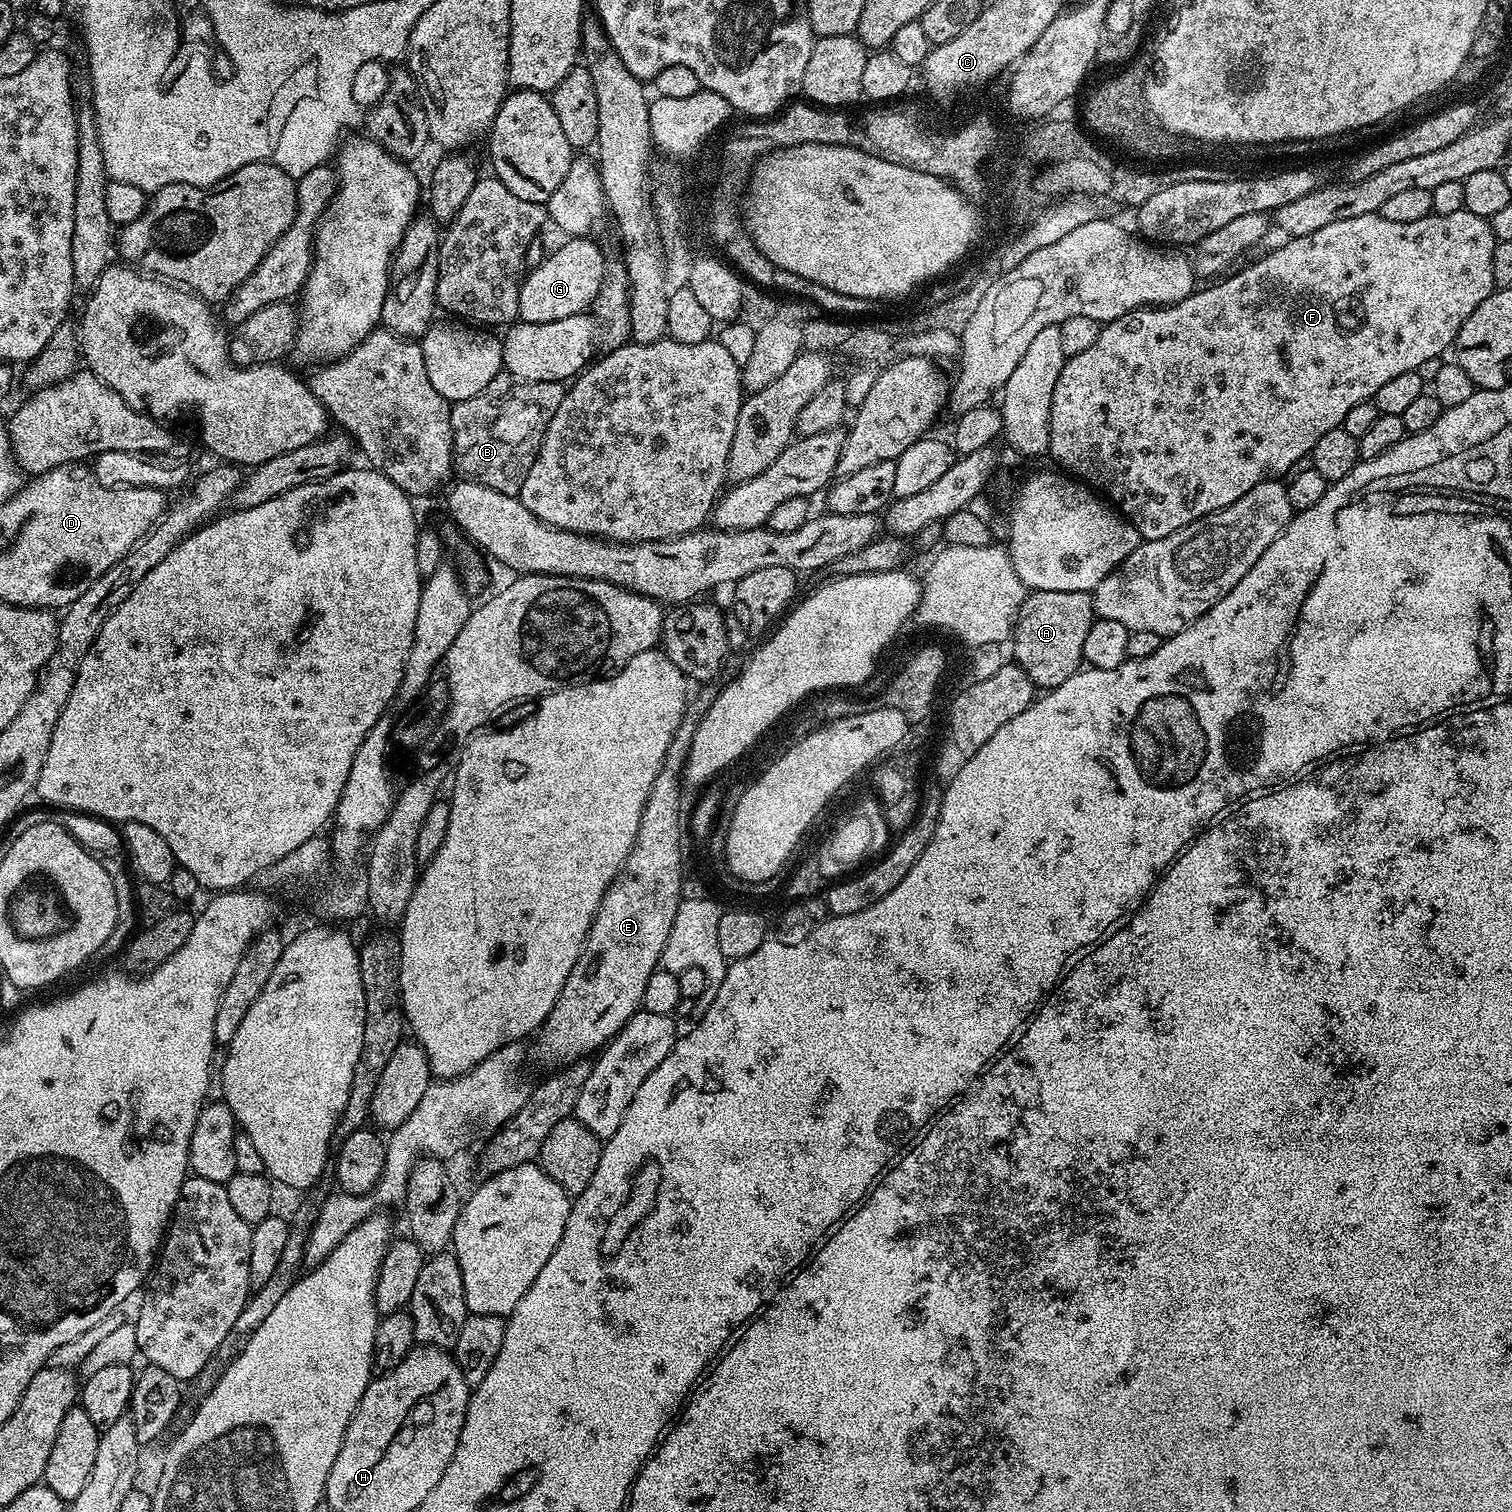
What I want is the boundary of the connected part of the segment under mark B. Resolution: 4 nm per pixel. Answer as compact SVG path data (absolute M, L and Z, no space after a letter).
M499 374L480 393L455 401L449 414L455 471L465 480L516 496L538 454L550 418L562 406L565 391L559 380L534 382Z

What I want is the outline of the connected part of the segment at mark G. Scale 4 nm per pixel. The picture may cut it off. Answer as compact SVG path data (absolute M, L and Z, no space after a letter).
M568 238L563 242L565 244L557 252L549 251L541 264L537 268L531 269L521 279L520 293L518 294L518 317L525 324L558 322L562 318L587 313L596 300L598 290L604 285L606 275L604 252L592 241L592 238Z

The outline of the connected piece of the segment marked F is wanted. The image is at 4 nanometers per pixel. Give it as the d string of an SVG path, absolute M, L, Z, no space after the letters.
M1467 210L1446 214L1445 216L1433 214L1426 218L1418 218L1418 222L1392 222L1390 218L1380 215L1379 212L1362 214L1362 218L1346 218L1342 222L1330 222L1330 226L1322 226L1322 230L1314 230L1314 234L1293 236L1285 239L1285 241L1285 244L1278 245L1273 252L1266 253L1261 260L1256 260L1253 264L1246 265L1241 272L1236 272L1233 276L1225 275L1223 277L1225 280L1221 284L1212 284L1209 288L1202 290L1200 288L1194 291L1191 296L1178 301L1176 304L1140 307L1133 312L1126 313L1125 316L1105 323L1098 334L1098 342L1094 342L1094 346L1090 346L1090 350L1082 350L1082 354L1074 354L1064 361L1064 369L1062 374L1058 374L1058 386L1054 386L1054 398L1050 402L1050 446L1048 447L1048 452L1050 456L1053 456L1061 464L1059 467L1065 473L1079 478L1083 483L1095 489L1097 493L1107 497L1118 509L1120 515L1136 527L1138 534L1144 540L1166 538L1166 534L1174 534L1174 530L1182 530L1182 526L1190 526L1190 522L1194 522L1206 514L1214 514L1218 510L1238 502L1238 498L1242 498L1242 494L1246 494L1258 482L1287 477L1301 463L1299 460L1303 456L1305 459L1311 453L1314 442L1318 442L1318 438L1322 438L1322 434L1327 434L1329 430L1334 430L1343 425L1346 418L1346 410L1371 401L1379 388L1386 382L1390 382L1390 378L1398 378L1398 374L1417 371L1422 366L1422 362L1427 362L1429 358L1434 358L1435 356L1443 357L1445 355L1444 351L1447 348L1449 351L1455 345L1456 335L1462 326L1462 322L1466 322L1466 318L1470 318L1470 314L1474 314L1476 307L1487 296L1492 295L1497 287L1497 282L1494 278L1494 250L1498 243L1496 235L1492 232L1491 223L1485 217Z

